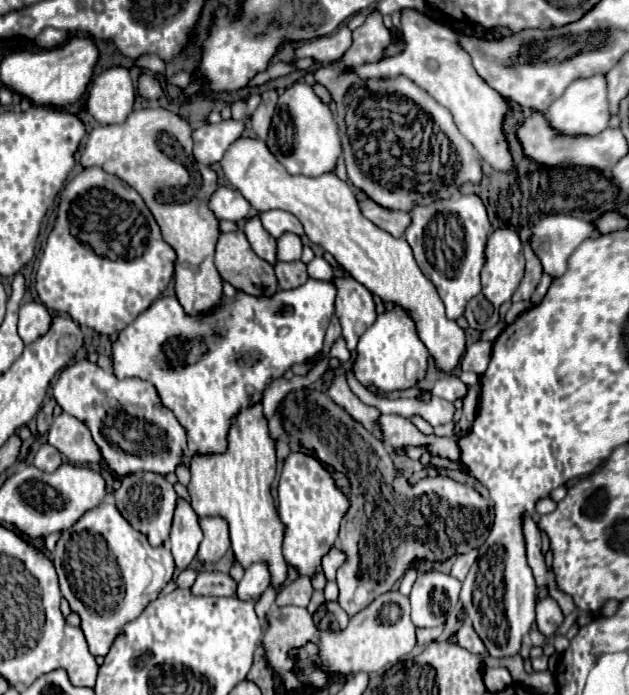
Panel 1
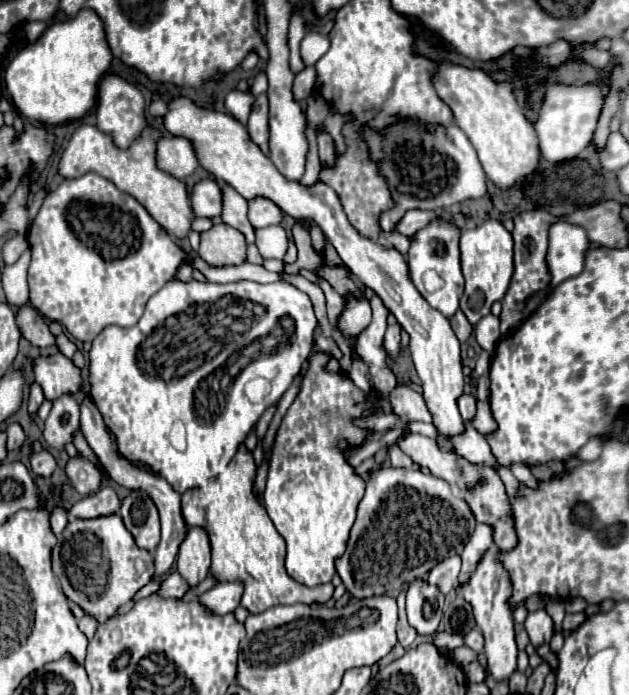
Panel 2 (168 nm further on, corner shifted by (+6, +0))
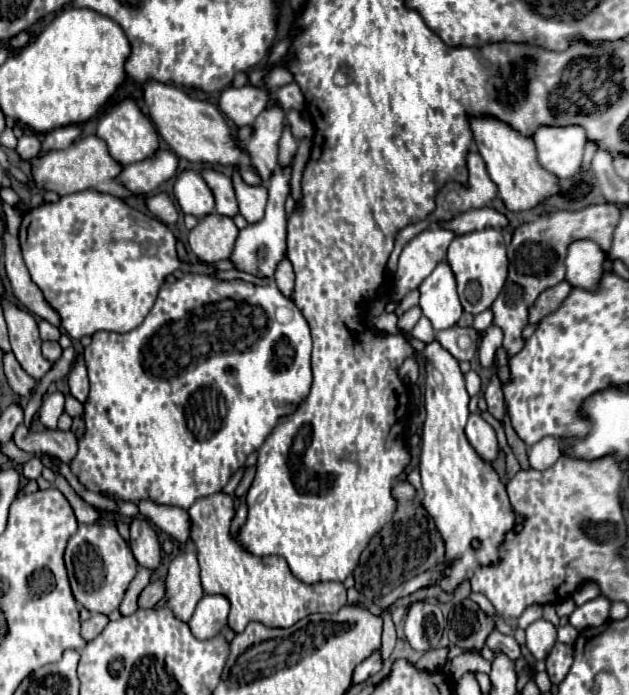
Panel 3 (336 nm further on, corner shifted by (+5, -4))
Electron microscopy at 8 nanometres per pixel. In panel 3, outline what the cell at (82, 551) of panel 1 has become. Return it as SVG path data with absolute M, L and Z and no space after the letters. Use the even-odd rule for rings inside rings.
M91 523L79 525L77 533L69 539L65 551L65 565L71 579L71 589L75 599L85 605L91 613L113 613L137 573L137 561L129 549L129 545L121 539L115 525Z

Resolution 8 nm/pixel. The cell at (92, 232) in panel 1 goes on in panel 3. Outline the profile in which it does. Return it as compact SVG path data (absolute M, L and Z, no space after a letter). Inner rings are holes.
M81 191L65 195L57 203L43 203L27 211L21 225L23 229L19 241L31 279L43 291L47 303L61 315L61 327L69 333L71 339L81 339L101 329L117 333L131 331L151 311L159 287L175 269L181 267L183 271L203 275L213 271L213 267L205 267L199 263L181 263L175 251L175 235L165 227L165 223L135 211L119 197L107 193Z

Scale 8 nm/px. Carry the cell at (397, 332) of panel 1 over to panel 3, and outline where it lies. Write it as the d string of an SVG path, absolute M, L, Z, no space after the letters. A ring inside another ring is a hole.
M415 305L399 317L399 327L405 331L411 331L415 327L415 323L419 321L419 317L421 317L421 309L419 309L419 305Z

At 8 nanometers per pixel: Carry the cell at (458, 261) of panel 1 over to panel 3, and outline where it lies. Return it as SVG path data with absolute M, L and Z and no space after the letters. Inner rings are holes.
M441 261L433 269L433 273L421 283L419 291L421 291L419 305L435 331L449 329L459 321L463 307L457 295L455 275L447 261Z

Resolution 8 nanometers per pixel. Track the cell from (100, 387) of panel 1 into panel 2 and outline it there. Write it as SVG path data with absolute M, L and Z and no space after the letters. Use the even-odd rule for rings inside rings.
M62 353L38 357L34 361L34 373L36 383L44 389L48 401L56 401L62 393L74 395L82 391L82 371Z

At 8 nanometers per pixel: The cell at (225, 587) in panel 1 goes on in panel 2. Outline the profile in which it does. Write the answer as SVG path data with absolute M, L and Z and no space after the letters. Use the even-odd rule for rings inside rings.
M172 571L166 581L162 583L158 595L162 597L176 597L176 599L182 599L186 593L190 591L190 585L186 585L186 581L182 579L182 575L178 571Z

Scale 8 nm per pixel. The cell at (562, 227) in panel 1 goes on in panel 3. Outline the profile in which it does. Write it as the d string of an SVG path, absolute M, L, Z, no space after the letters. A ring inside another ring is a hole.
M581 239L569 245L569 253L565 259L567 265L567 281L577 289L595 291L603 277L605 253L597 243L589 239Z

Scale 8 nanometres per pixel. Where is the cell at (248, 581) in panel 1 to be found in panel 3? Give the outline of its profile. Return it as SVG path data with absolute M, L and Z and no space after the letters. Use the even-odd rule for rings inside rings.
M205 595L189 621L189 629L197 639L211 639L227 625L229 601L221 595Z

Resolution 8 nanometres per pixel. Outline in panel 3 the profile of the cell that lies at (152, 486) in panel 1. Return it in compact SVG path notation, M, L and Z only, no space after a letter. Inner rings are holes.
M135 517L131 521L131 551L141 567L157 569L161 561L161 549L157 541L155 529L149 525L149 521Z

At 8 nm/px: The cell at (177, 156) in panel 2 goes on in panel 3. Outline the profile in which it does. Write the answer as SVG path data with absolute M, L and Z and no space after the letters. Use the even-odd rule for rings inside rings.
M159 149L153 157L145 161L123 165L123 173L119 173L119 183L135 195L147 195L155 191L163 181L171 179L175 173L177 173L175 153Z

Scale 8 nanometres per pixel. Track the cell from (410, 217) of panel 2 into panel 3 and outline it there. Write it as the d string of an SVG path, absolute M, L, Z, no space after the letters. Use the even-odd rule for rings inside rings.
M483 207L483 209L471 209L467 213L461 213L455 219L441 223L441 227L451 229L457 235L463 235L463 233L479 231L479 229L487 229L487 227L503 229L503 227L507 227L507 223L509 221L503 213L499 213L497 209L491 209L491 207Z

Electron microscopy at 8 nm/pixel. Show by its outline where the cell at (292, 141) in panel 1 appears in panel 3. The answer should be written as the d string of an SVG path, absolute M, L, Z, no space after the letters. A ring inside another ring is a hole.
M291 167L287 169L277 169L269 181L269 201L267 209L261 221L255 225L247 225L245 229L239 231L239 237L235 241L235 249L231 253L231 261L235 263L235 269L255 275L255 277L273 277L277 263L285 259L287 255L287 227L285 227L285 199L289 195L289 177L291 177Z

